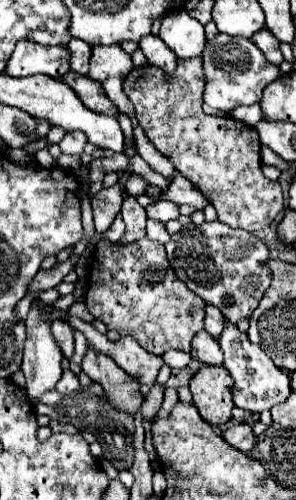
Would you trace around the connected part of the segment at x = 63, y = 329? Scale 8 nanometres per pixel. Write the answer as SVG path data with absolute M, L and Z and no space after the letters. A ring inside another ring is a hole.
M62 319L52 321L52 333L54 333L64 357L72 357L72 353L74 353L74 329L70 327L70 323L62 321Z

